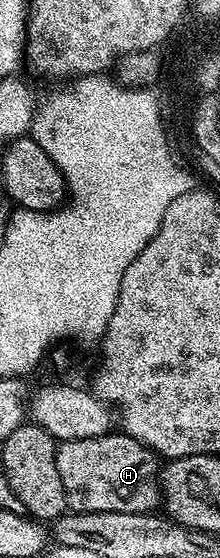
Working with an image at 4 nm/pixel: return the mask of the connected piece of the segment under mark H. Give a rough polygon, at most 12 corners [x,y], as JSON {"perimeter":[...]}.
{"perimeter":[[119,430],[56,447],[67,508],[151,512],[160,457]]}

